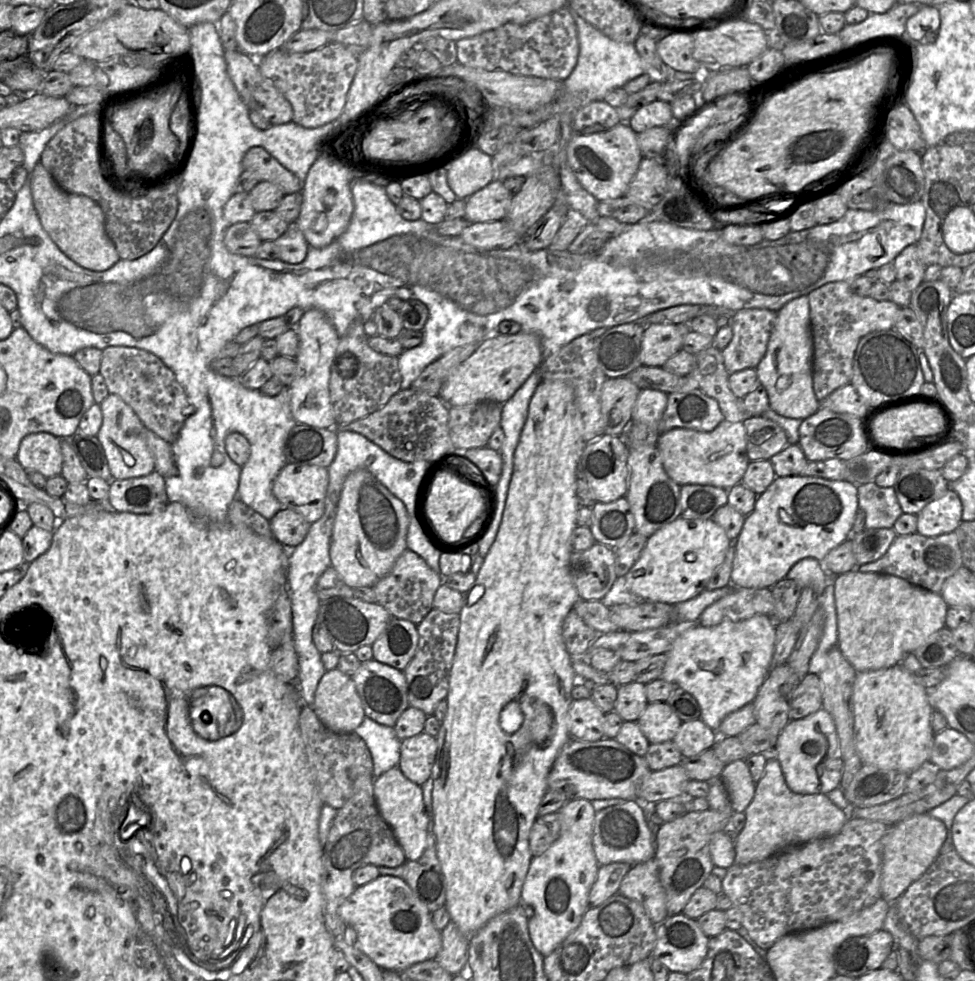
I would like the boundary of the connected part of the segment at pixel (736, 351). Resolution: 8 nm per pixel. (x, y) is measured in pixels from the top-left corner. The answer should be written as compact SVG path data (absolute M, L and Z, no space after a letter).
M742 309L733 312L732 339L721 350L729 374L747 368L756 369L764 357L776 312L767 309Z

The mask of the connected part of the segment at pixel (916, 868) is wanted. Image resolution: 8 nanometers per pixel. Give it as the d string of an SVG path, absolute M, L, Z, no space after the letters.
M929 813L912 815L889 826L883 838L881 896L895 903L908 887L918 880L940 854L947 837L945 824Z

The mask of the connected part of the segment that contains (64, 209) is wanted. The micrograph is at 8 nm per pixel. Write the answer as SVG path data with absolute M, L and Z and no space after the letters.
M40 161L30 174L30 188L43 229L68 258L92 271L105 271L120 260L113 242L105 231L105 215L94 200L64 191Z

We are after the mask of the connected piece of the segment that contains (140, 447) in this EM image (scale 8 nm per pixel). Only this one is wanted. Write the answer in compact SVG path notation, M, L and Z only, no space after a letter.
M109 394L99 406L102 412L102 425L96 437L105 452L111 478L122 480L152 473L155 470L155 463L146 443L146 427L133 409L114 394Z

